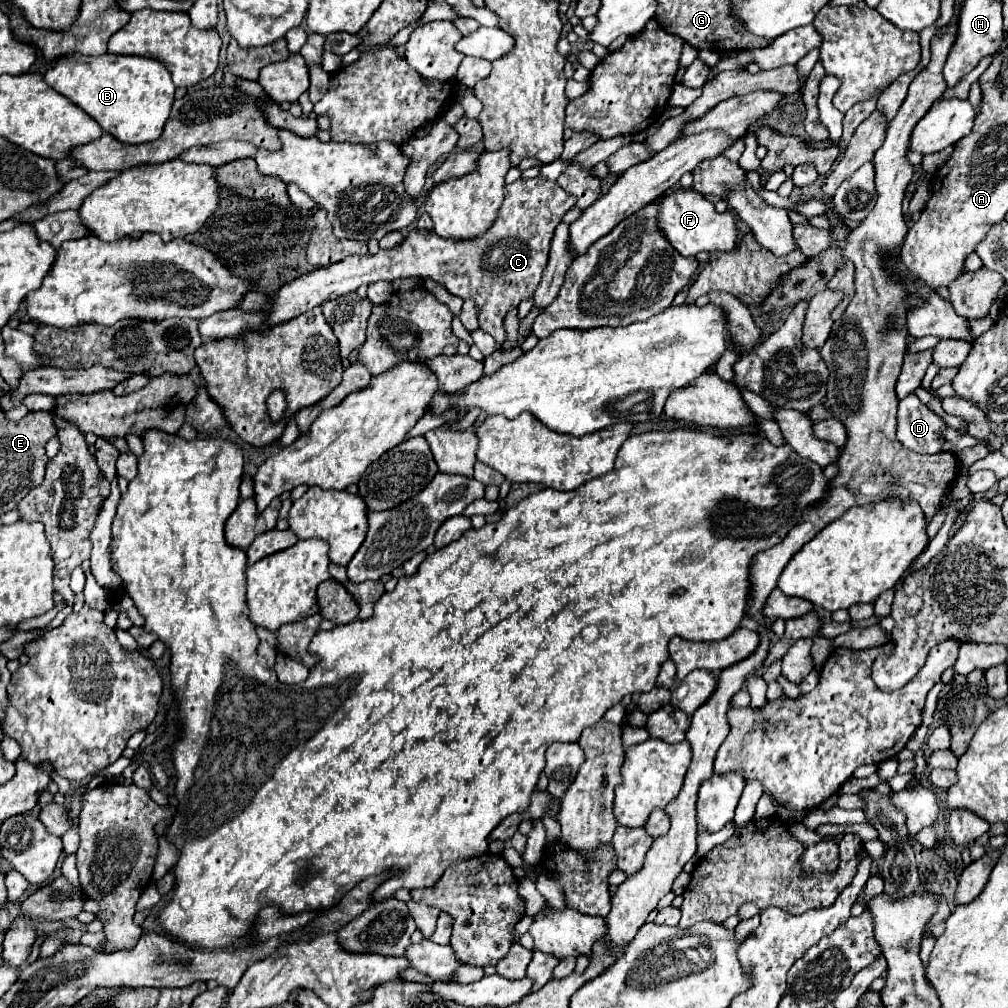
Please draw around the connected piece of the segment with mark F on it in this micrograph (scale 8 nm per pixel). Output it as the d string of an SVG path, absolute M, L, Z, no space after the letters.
M694 189L668 193L662 201L662 211L658 215L658 227L666 233L666 239L672 243L672 247L684 255L696 255L700 251L734 251L738 245L738 229L734 223L734 215L730 211L718 213L704 195L700 195Z

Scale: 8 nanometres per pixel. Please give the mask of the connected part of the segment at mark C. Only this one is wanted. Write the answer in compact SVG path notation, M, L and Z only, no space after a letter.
M542 177L518 179L512 185L506 185L506 197L498 211L498 217L492 227L484 231L484 235L456 241L440 239L434 231L428 229L410 229L408 237L392 249L380 249L376 255L350 255L344 261L300 275L298 279L286 283L270 295L270 309L250 313L240 307L226 309L210 315L208 319L200 319L198 331L202 341L240 337L248 331L256 331L264 323L276 325L294 319L314 309L316 305L356 291L360 285L368 285L374 281L394 281L402 277L420 277L440 283L456 297L472 299L478 309L480 329L490 333L496 343L504 343L504 317L522 301L534 297L534 291L538 289L542 279L542 271L548 265L554 229L560 223L562 215L572 207L574 197L558 187L556 181L546 181Z

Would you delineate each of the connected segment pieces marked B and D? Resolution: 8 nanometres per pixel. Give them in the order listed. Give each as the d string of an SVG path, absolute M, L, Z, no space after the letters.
M74 53L60 57L46 71L44 81L92 115L100 127L122 143L148 143L160 137L174 103L172 75L162 63L138 55L104 53L98 57Z
M914 393L900 401L896 437L906 449L922 455L940 453L946 443L942 437L946 429L948 423L926 407Z

